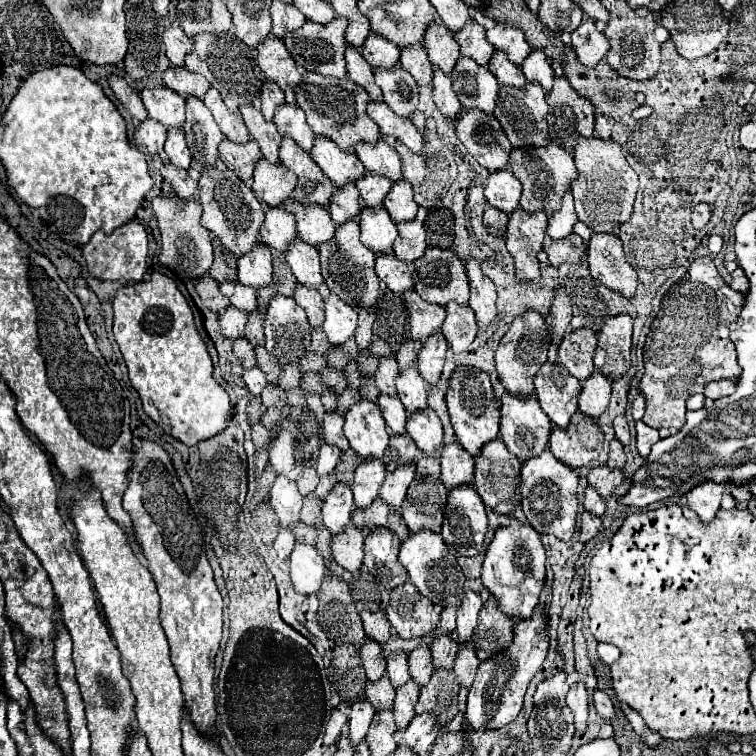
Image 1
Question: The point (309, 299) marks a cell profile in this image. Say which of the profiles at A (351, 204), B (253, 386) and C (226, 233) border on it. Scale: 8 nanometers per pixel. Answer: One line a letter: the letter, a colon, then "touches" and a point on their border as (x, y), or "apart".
A: apart
B: apart
C: apart

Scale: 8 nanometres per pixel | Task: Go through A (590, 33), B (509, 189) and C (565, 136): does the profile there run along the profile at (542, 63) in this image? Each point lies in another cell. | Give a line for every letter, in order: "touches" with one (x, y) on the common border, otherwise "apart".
A: apart
B: apart
C: touches (552, 85)

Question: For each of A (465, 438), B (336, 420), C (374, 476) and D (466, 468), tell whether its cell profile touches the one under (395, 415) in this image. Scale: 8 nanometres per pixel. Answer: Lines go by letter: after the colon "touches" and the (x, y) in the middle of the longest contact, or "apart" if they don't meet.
A: apart
B: apart
C: apart
D: apart

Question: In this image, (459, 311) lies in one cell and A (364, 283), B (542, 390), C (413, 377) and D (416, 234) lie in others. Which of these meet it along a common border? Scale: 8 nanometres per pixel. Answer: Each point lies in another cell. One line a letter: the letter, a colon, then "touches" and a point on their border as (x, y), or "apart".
A: apart
B: apart
C: apart
D: apart

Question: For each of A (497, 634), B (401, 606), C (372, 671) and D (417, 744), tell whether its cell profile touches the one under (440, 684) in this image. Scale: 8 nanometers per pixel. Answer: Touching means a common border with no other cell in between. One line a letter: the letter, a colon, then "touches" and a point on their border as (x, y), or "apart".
A: apart
B: apart
C: apart
D: touches (433, 714)

